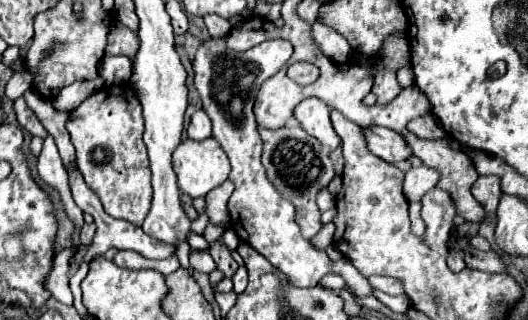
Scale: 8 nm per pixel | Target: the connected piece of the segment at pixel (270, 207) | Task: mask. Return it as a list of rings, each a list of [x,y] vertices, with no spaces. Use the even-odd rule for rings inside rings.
[[[210,40],[202,44],[194,58],[194,86],[204,104],[204,112],[212,120],[212,138],[226,152],[232,172],[230,180],[234,182],[234,194],[230,196],[228,210],[232,218],[232,228],[240,240],[248,242],[254,250],[270,260],[274,268],[288,276],[292,286],[316,286],[326,274],[342,276],[357,297],[373,295],[368,279],[363,277],[350,260],[332,260],[324,250],[308,242],[300,226],[296,226],[296,208],[290,200],[284,200],[268,180],[264,166],[260,162],[262,140],[256,130],[256,120],[252,114],[254,98],[262,82],[274,76],[292,54],[254,54],[254,52],[232,52],[226,48],[224,40]]]

